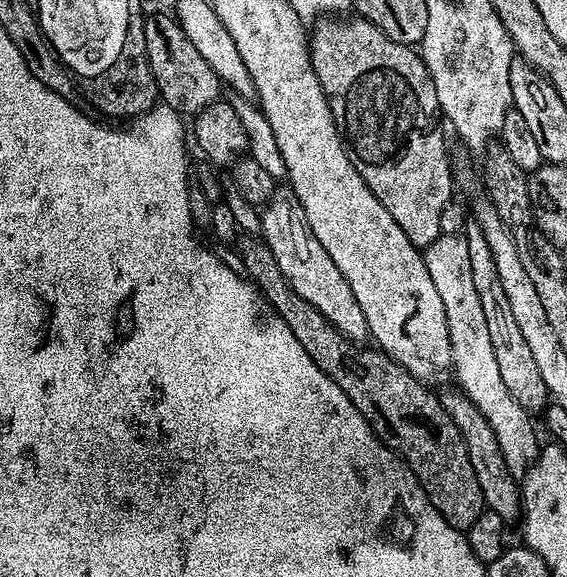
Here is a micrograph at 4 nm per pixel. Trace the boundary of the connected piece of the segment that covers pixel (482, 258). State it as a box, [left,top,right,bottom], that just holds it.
[465,220,549,412]

